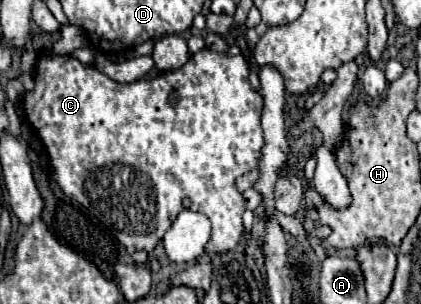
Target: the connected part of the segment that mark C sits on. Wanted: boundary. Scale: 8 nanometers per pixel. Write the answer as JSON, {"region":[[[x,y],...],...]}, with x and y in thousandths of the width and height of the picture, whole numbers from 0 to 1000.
{"region":[[[487,155],[468,174],[458,174],[454,194],[425,234],[382,240],[368,260],[330,260],[321,273],[297,273],[297,280],[273,273],[254,247],[235,240],[226,220],[188,207],[169,181],[97,181],[83,227],[88,227],[83,234],[83,299],[59,306],[55,352],[59,352],[59,372],[74,398],[74,411],[88,424],[88,438],[93,438],[93,451],[97,451],[107,490],[112,490],[112,510],[116,510],[121,543],[126,543],[131,595],[140,602],[140,615],[150,622],[150,635],[164,655],[178,655],[211,701],[221,701],[273,773],[273,786],[302,819],[302,832],[321,832],[321,826],[359,832],[382,799],[392,760],[406,747],[420,701],[430,701],[435,688],[487,701],[501,720],[504,753],[501,780],[489,806],[492,829],[527,836],[563,813],[563,799],[577,773],[572,707],[582,694],[582,655],[568,635],[568,622],[558,615],[558,589],[615,549],[620,490],[629,477],[625,424],[620,424],[620,405],[615,405],[620,372],[625,372],[625,319],[591,273],[591,214],[587,214],[587,194],[577,181],[544,188],[539,174],[515,174],[515,168],[501,168],[501,161]]]}

